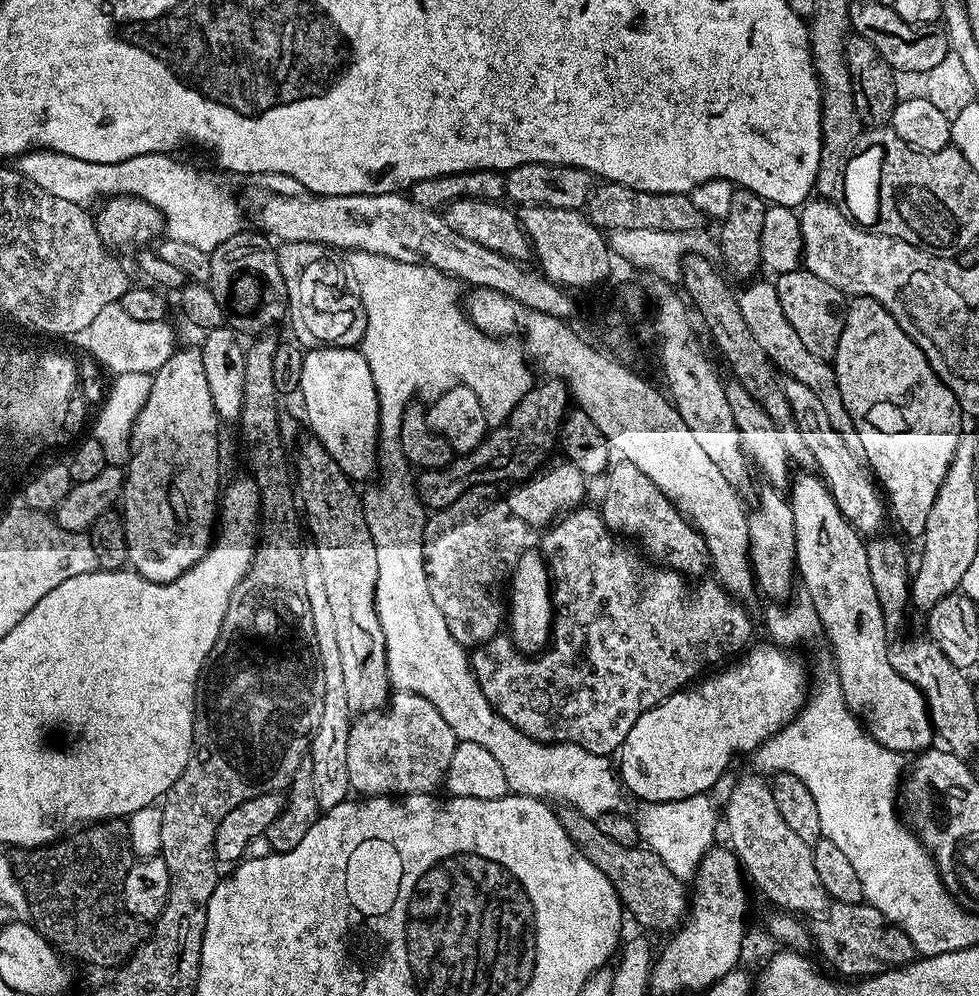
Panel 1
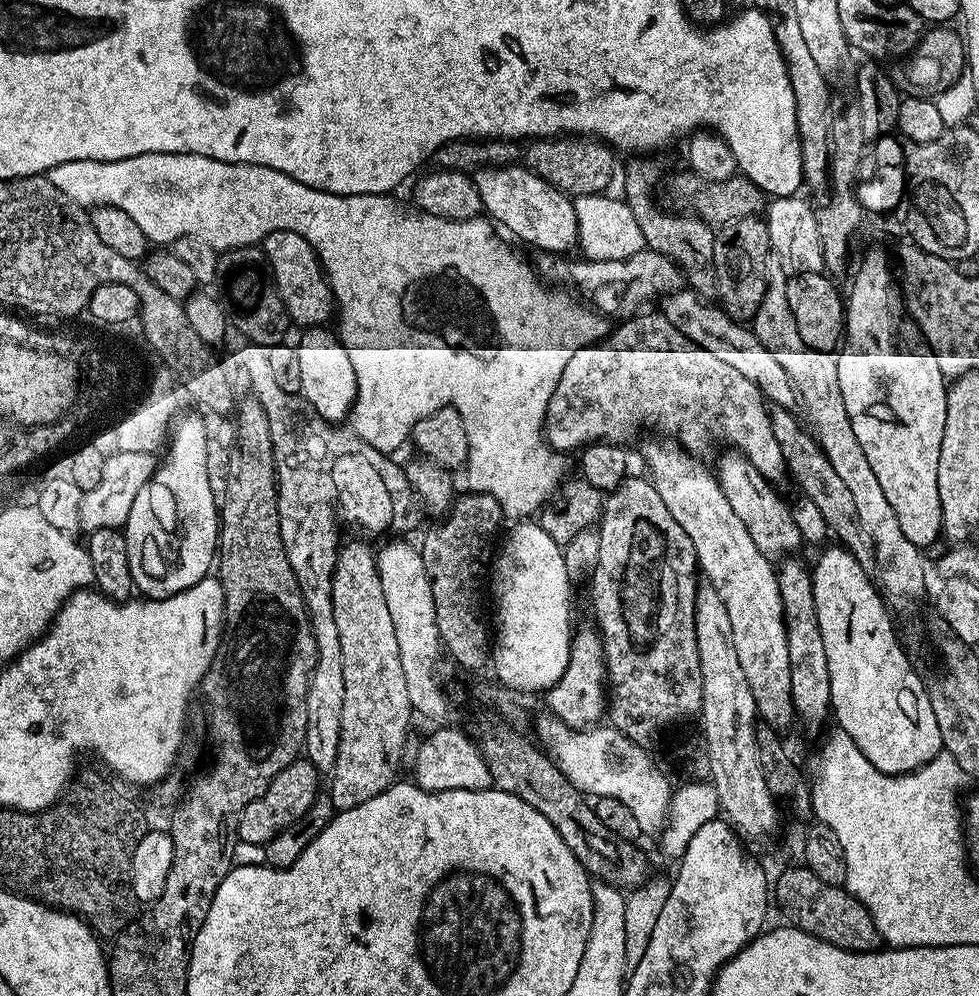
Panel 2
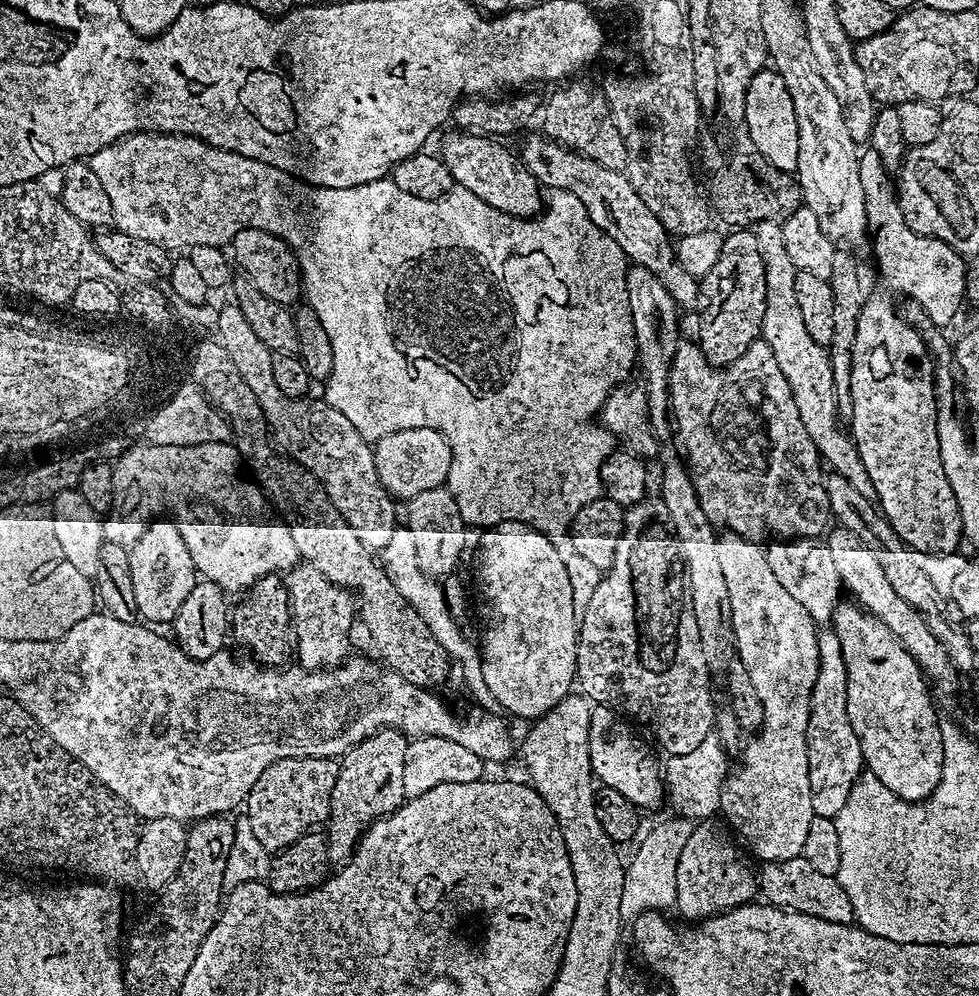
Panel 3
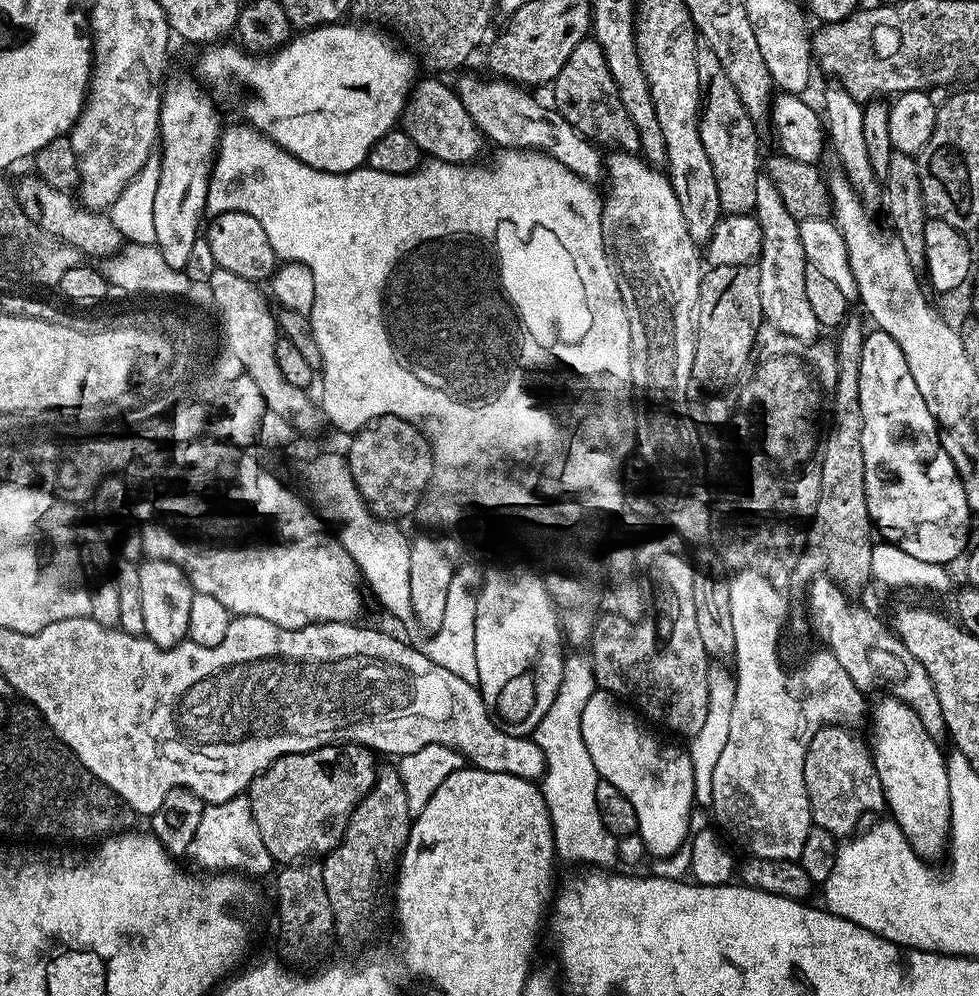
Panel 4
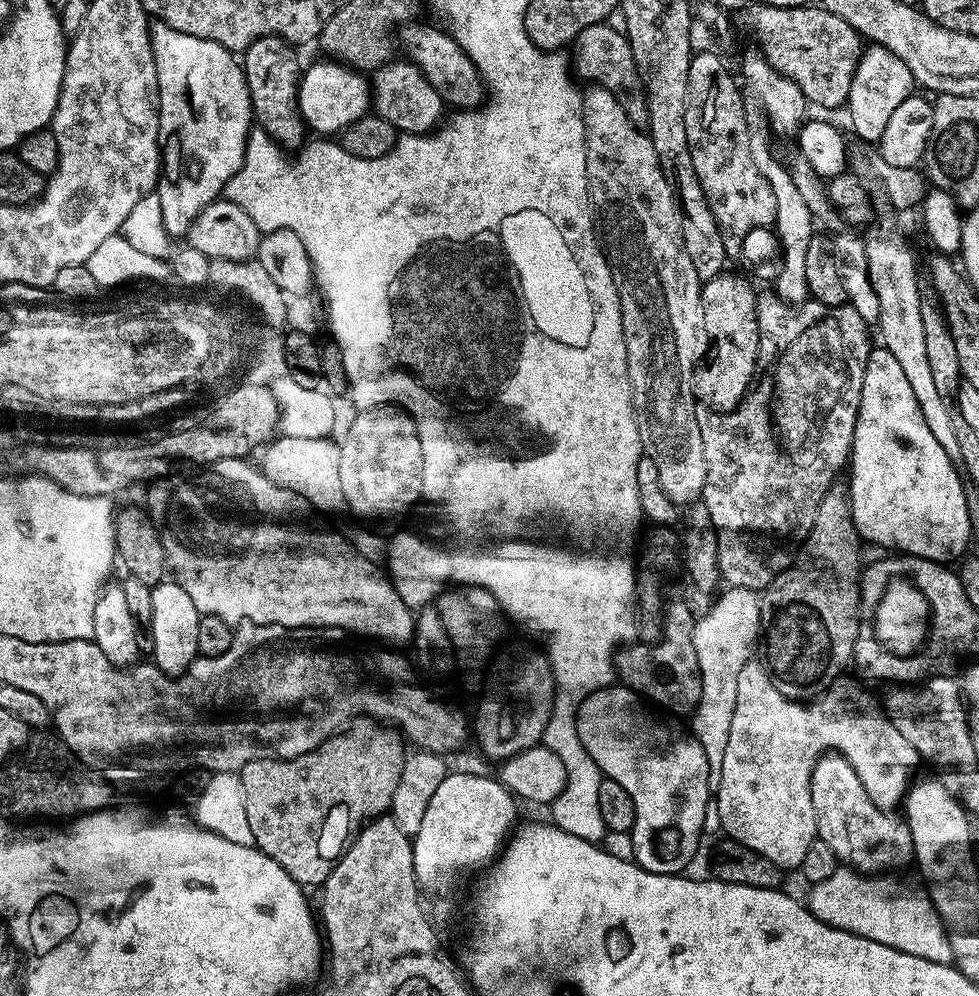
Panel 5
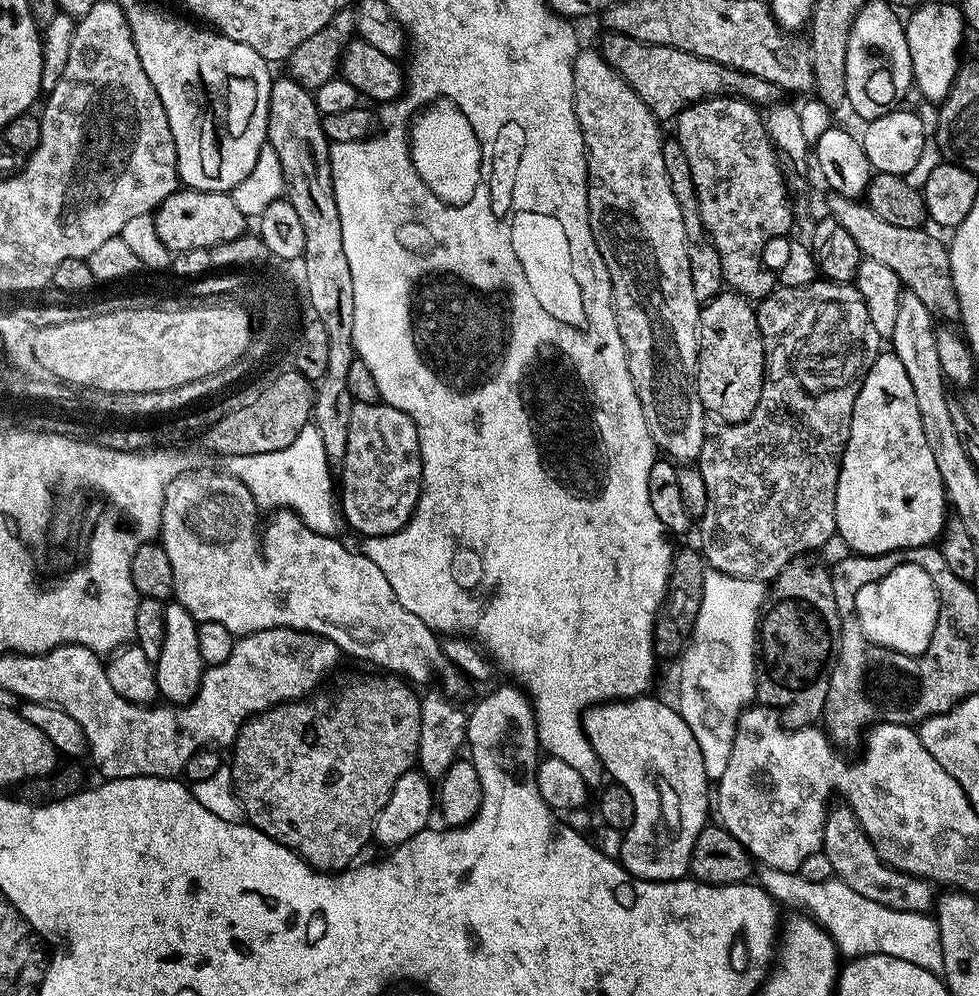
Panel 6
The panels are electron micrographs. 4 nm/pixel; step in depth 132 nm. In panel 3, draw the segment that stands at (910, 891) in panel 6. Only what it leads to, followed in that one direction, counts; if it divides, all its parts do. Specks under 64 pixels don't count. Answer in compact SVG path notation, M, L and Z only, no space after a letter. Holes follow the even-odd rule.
M824 626L817 631L818 678L814 678L814 690L810 694L808 725L806 726L806 750L808 751L808 802L811 811L818 816L835 818L846 798L850 796L853 784L865 771L862 746L854 726L850 726L850 714L846 714L846 662L842 658L842 646L831 627Z

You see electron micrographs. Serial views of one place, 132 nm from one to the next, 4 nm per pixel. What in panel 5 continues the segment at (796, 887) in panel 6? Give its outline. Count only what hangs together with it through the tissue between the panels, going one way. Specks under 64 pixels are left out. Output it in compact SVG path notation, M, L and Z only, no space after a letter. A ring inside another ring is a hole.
M837 866L830 878L807 889L806 903L808 909L831 928L882 942L882 946L894 946L894 950L914 954L914 958L926 958L926 962L952 964L948 932L927 892L920 886L911 888L894 877L892 874L865 874L855 868Z

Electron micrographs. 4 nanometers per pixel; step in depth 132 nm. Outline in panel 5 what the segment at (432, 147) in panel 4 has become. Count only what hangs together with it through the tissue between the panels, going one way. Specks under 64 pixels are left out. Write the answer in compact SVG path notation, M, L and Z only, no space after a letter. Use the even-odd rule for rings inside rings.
M404 58L395 59L393 62L383 64L381 68L376 69L370 80L370 96L374 101L375 115L382 117L386 122L390 122L390 126L394 126L397 133L400 134L431 133L441 123L440 115L446 111L443 98L438 94L438 90L434 90L434 86L430 86L430 82L422 74L419 66Z

